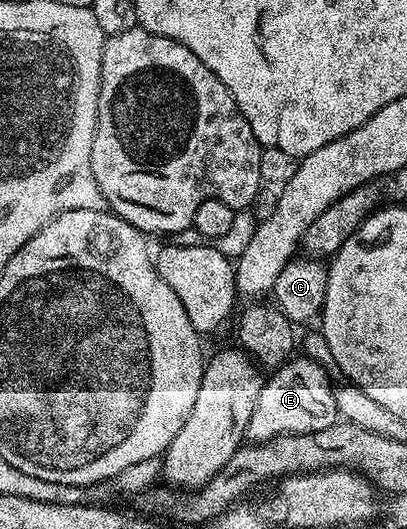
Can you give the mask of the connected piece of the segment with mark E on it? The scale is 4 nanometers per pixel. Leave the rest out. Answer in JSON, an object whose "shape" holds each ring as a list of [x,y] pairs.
{"shape":[[[293,357],[271,371],[269,378],[272,379],[261,385],[254,412],[250,415],[247,437],[253,443],[269,442],[283,434],[313,434],[336,425],[334,382],[314,359]]]}

